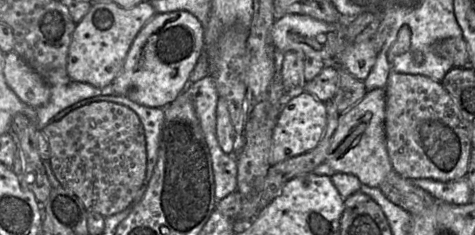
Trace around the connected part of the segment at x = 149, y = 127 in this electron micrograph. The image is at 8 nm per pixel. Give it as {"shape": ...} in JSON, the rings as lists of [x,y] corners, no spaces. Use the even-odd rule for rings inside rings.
{"shape":[[[118,95],[97,96],[97,97],[91,97],[88,99],[84,99],[84,100],[79,101],[79,102],[75,103],[74,105],[66,108],[65,110],[61,111],[57,115],[55,115],[51,122],[60,121],[63,117],[65,117],[70,112],[72,112],[72,111],[80,108],[80,107],[83,107],[85,105],[94,103],[94,102],[114,102],[114,103],[125,105],[137,114],[137,116],[139,117],[140,122],[143,126],[144,133],[145,133],[145,140],[146,140],[146,153],[147,153],[147,165],[146,165],[146,167],[148,167],[148,170],[147,170],[146,176],[145,176],[145,178],[147,178],[145,183],[147,183],[147,184],[146,184],[146,187],[145,187],[145,190],[144,190],[142,196],[140,197],[140,199],[136,203],[136,205],[137,205],[141,201],[141,199],[143,198],[144,193],[146,192],[149,181],[150,181],[152,174],[153,174],[153,171],[154,171],[154,167],[155,167],[156,162],[157,162],[160,135],[161,135],[161,130],[162,130],[162,126],[164,123],[164,116],[165,116],[164,115],[164,109],[163,108],[153,108],[153,107],[143,106],[143,105],[140,105],[138,103],[131,101],[130,99],[128,99],[127,97],[124,97],[124,96],[118,96]]]}

